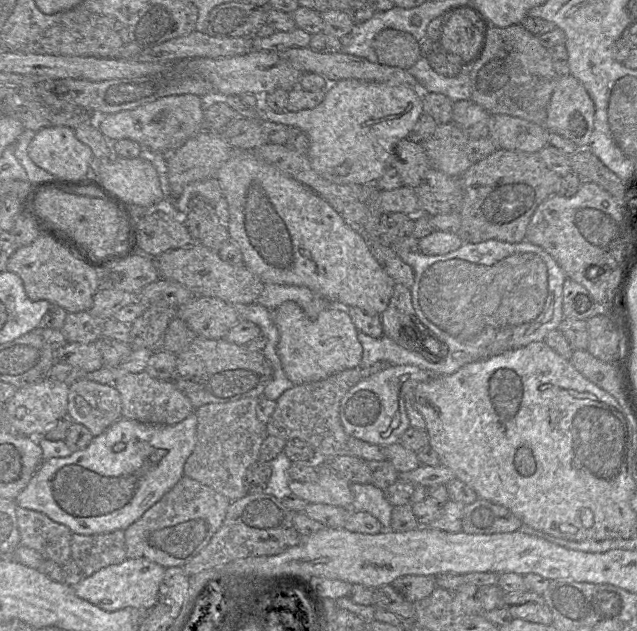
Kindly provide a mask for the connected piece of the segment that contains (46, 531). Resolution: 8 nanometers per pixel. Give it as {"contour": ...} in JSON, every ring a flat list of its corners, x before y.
{"contour":[[16,506,20,545,40,553,45,560,63,566,71,559,72,532,45,514]]}

